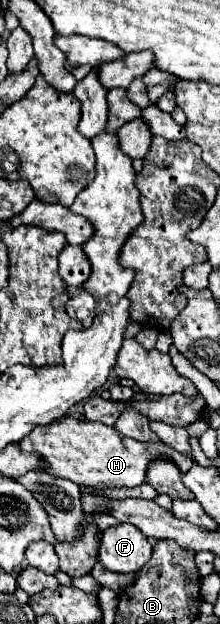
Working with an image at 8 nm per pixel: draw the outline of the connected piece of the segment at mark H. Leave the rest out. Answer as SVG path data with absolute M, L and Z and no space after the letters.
M72 417L50 423L46 427L36 427L30 435L26 435L26 439L22 439L20 449L28 453L40 453L48 463L48 471L52 471L56 477L64 477L78 485L94 489L142 485L146 481L146 467L150 459L158 459L158 455L162 455L162 459L174 459L182 473L186 473L194 465L194 459L190 455L182 455L160 441L140 443L124 435L120 437L114 427L108 427L104 423L90 423Z

